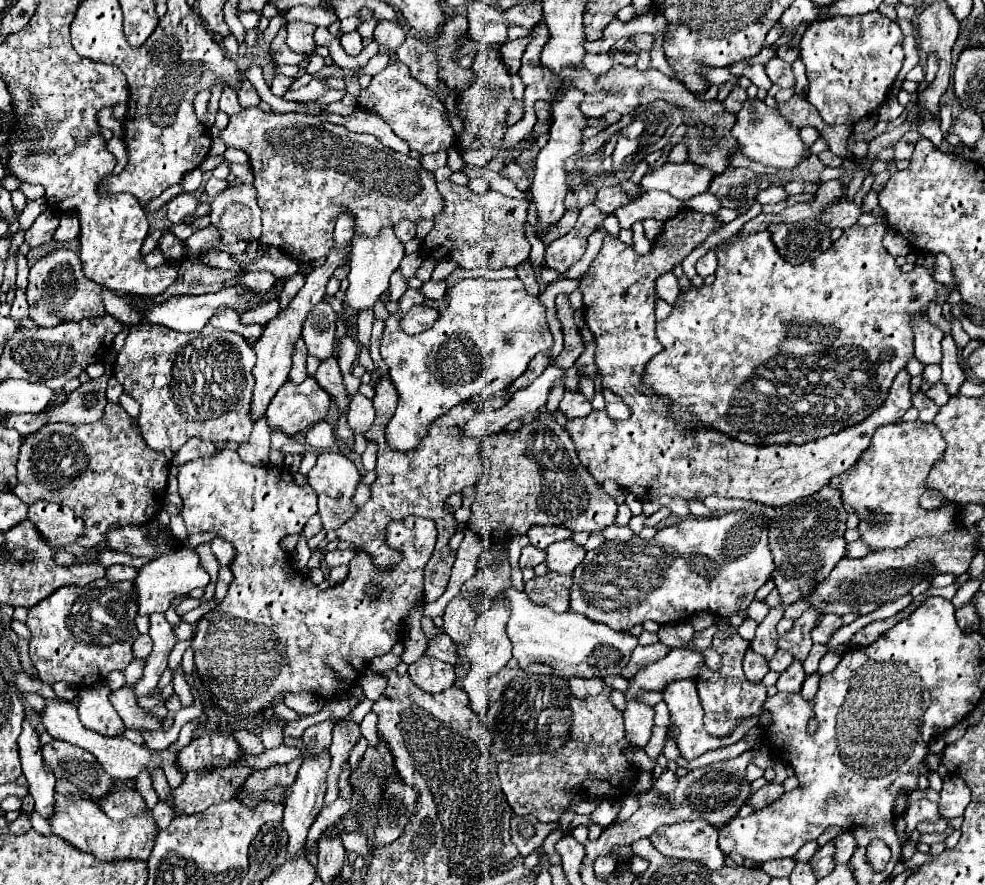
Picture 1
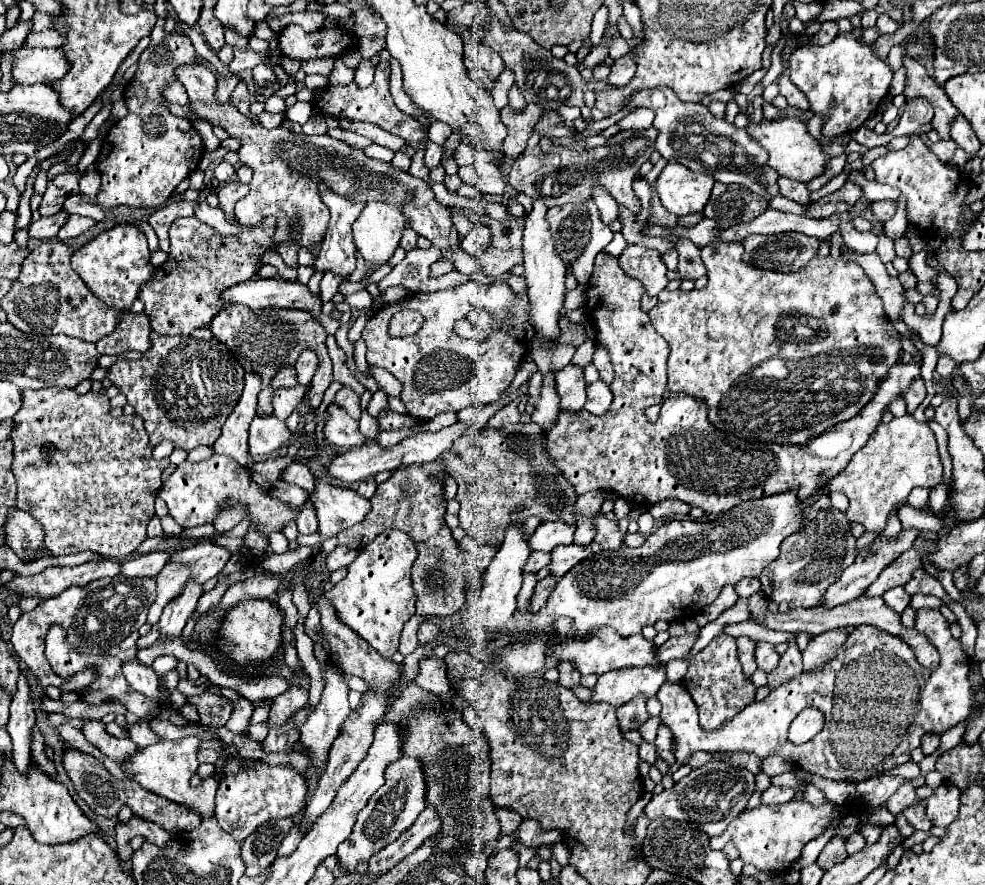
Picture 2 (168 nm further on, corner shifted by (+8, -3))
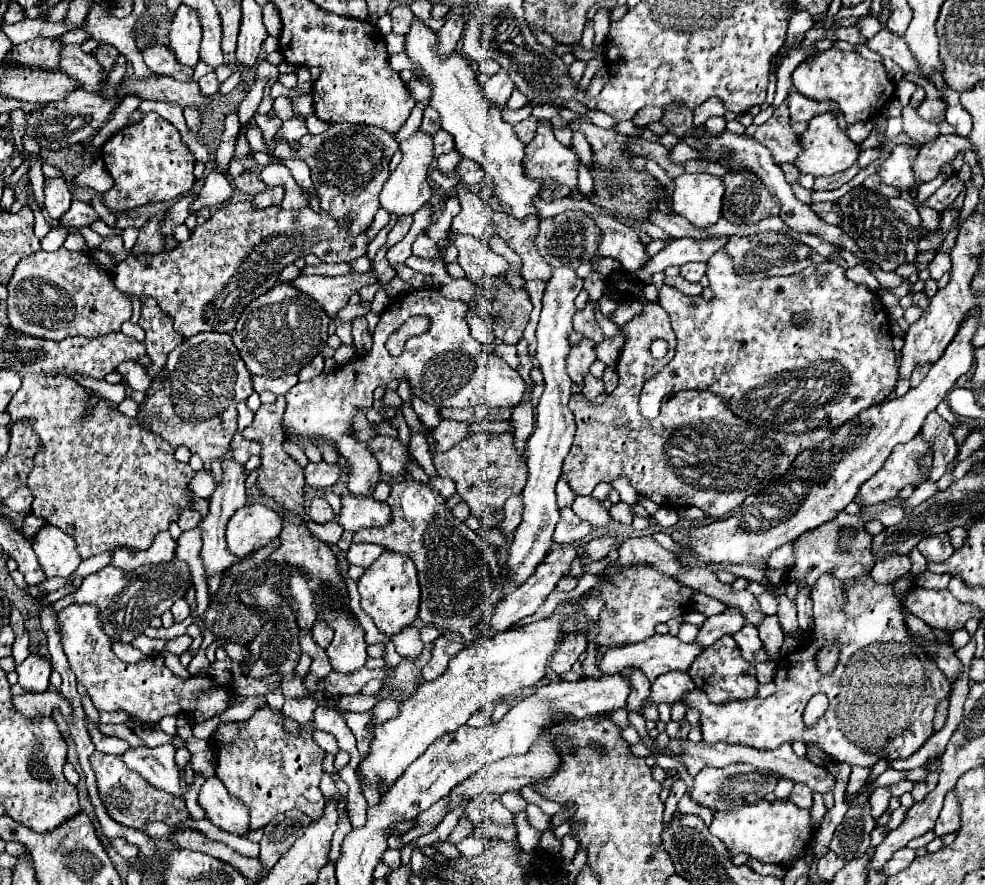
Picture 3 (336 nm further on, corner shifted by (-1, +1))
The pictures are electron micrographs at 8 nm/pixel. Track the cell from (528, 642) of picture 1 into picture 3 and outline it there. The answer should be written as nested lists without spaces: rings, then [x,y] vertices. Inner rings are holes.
[[[654,634],[648,640],[642,640],[642,642],[636,642],[636,644],[624,644],[624,646],[616,646],[616,648],[606,650],[598,668],[604,674],[620,674],[628,668],[636,668],[650,682],[654,682],[660,674],[666,674],[666,672],[672,672],[672,670],[688,670],[692,660],[700,652],[702,652],[702,648],[696,642],[686,644],[686,642],[682,642],[682,640],[678,640],[676,636],[670,636],[670,634]]]

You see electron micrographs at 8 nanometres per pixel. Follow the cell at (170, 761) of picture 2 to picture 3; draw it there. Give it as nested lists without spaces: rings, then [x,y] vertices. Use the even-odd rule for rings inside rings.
[[[214,776],[208,778],[198,794],[198,804],[206,812],[206,818],[226,832],[244,834],[248,830],[246,806],[228,794],[224,784]]]

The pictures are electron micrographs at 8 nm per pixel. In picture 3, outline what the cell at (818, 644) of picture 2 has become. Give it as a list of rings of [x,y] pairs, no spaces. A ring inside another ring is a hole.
[[[894,556],[882,562],[876,562],[870,576],[876,584],[888,584],[898,580],[902,574],[906,574],[910,570],[910,560],[906,556]]]

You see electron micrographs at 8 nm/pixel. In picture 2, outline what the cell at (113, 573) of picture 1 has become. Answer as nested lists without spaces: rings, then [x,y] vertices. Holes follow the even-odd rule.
[[[151,552],[145,556],[139,556],[137,560],[123,562],[123,576],[127,578],[145,578],[145,576],[157,576],[163,566],[171,560],[171,552]]]

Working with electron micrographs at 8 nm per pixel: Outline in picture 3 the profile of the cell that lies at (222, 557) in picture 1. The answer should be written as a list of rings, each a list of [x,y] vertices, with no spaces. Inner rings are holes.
[[[306,520],[306,528],[318,538],[318,540],[324,540],[324,542],[338,542],[340,536],[342,536],[342,528],[332,520],[332,522],[326,522],[326,524],[316,524],[312,520]]]

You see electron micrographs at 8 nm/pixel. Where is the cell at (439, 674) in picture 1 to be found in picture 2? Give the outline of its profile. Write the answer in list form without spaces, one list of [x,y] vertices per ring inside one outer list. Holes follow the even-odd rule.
[[[427,658],[423,660],[423,664],[419,664],[419,668],[419,680],[415,680],[417,686],[439,698],[447,696],[447,692],[451,690],[447,680],[447,664],[441,658]]]

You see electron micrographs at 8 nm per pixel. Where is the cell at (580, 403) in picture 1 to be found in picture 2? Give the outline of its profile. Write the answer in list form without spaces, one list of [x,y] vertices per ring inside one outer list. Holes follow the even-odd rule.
[[[567,364],[557,372],[557,392],[561,396],[561,410],[579,412],[587,400],[585,396],[585,378],[583,368]]]

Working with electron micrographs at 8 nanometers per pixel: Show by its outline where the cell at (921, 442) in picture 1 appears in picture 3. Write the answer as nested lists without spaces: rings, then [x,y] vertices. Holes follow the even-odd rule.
[[[918,432],[910,442],[896,446],[884,466],[860,486],[858,494],[862,498],[862,504],[868,506],[886,498],[896,498],[904,486],[920,482],[924,474],[918,460],[930,452],[932,444],[922,438],[922,432]]]

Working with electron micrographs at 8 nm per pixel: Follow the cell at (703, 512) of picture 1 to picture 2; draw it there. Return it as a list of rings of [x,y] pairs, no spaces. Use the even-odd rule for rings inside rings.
[[[663,500],[663,502],[657,502],[649,508],[651,516],[655,520],[661,520],[661,518],[669,518],[669,516],[685,516],[689,512],[689,504],[685,502],[679,502],[679,500]]]

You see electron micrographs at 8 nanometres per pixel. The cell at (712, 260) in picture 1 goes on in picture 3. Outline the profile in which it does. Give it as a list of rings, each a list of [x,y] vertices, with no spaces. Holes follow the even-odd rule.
[[[688,262],[682,266],[680,272],[688,282],[700,282],[700,278],[706,274],[706,262]]]

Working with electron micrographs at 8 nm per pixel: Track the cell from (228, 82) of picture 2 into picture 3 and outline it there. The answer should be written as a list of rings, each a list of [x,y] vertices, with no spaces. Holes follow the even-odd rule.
[[[214,72],[202,76],[202,78],[198,80],[198,84],[200,84],[200,90],[202,90],[204,94],[216,94],[216,92],[220,90],[220,80],[216,78]]]

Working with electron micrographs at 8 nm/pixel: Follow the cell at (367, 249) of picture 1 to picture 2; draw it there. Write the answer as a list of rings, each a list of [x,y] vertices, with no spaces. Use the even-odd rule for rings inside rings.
[[[369,202],[355,222],[355,246],[367,262],[385,264],[399,246],[401,234],[407,226],[399,204]]]

